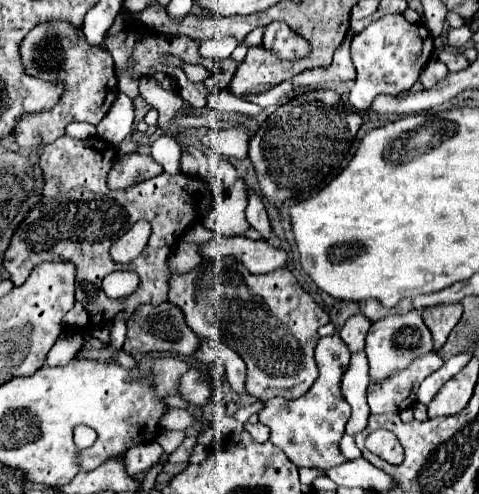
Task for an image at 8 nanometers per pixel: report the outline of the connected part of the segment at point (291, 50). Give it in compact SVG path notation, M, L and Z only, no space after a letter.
M273 22L266 26L262 46L279 58L301 58L309 52L307 42L291 32L291 28L283 22Z

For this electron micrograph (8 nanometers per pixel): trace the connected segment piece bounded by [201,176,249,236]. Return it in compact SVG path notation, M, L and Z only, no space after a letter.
M243 176L237 178L237 182L229 188L229 194L223 204L215 206L209 210L201 224L215 232L215 234L225 234L225 236L239 236L245 230L249 230L249 224L245 220L245 208L247 208L247 186Z

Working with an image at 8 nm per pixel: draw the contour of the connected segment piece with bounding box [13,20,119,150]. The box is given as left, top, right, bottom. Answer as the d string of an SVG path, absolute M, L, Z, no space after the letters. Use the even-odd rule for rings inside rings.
M49 20L49 22L37 24L21 40L19 54L27 76L35 76L51 84L65 86L65 92L59 98L59 104L55 108L37 112L37 114L23 114L21 120L15 124L13 128L15 142L25 150L57 140L59 136L65 134L65 126L75 120L97 126L101 118L109 112L111 104L119 94L117 74L115 74L111 54L101 46L95 48L87 44L81 28L71 28L71 24L63 20Z

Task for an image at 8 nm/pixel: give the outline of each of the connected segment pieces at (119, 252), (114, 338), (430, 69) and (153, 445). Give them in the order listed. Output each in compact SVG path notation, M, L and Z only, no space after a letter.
M139 220L131 230L127 230L113 246L111 246L111 258L119 264L127 264L135 260L148 242L151 234L151 225L145 220Z
M117 320L117 322L111 322L109 328L111 328L111 350L121 350L127 334L127 324Z
M435 60L435 62L429 62L425 68L423 68L423 72L421 72L421 76L419 76L419 82L421 82L421 86L423 88L431 88L433 84L437 84L443 76L447 76L447 66L443 64L443 62L439 62L439 60Z
M151 440L151 442L147 442L147 444L139 444L139 446L135 446L135 448L129 448L129 450L125 452L127 472L129 472L131 476L137 476L137 474L141 474L141 472L147 472L153 464L159 462L161 454L163 454L163 448L161 448L155 440Z

